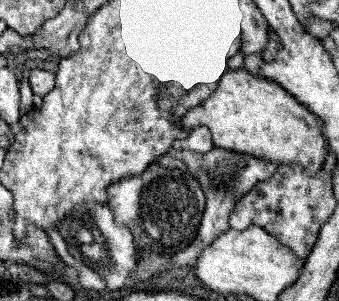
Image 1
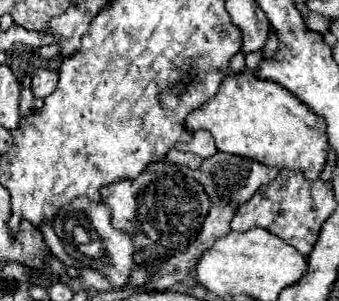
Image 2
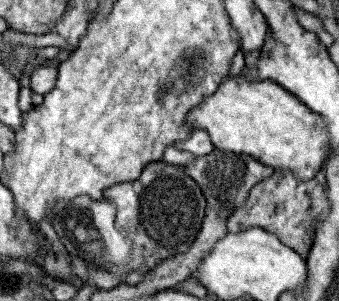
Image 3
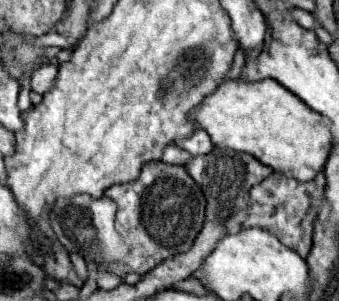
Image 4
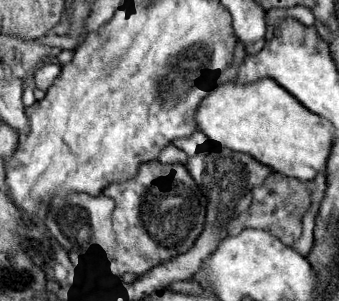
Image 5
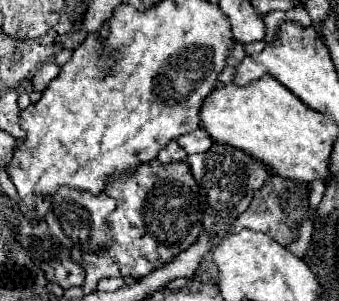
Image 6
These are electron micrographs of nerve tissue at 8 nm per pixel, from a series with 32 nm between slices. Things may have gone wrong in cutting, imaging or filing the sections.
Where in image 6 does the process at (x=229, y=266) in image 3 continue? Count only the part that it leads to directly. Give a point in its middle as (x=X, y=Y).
(x=252, y=266)

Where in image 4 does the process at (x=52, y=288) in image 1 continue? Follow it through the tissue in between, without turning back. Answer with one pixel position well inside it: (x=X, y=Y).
(x=66, y=294)

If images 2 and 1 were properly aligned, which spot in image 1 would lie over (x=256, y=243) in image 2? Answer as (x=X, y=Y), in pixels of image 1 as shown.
(x=255, y=242)

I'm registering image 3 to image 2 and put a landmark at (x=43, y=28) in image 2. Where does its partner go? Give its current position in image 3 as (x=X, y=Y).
(x=39, y=30)

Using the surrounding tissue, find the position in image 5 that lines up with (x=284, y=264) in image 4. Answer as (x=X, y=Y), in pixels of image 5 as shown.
(x=285, y=263)

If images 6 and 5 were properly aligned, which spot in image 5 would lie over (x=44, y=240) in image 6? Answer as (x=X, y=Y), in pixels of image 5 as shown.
(x=43, y=241)

